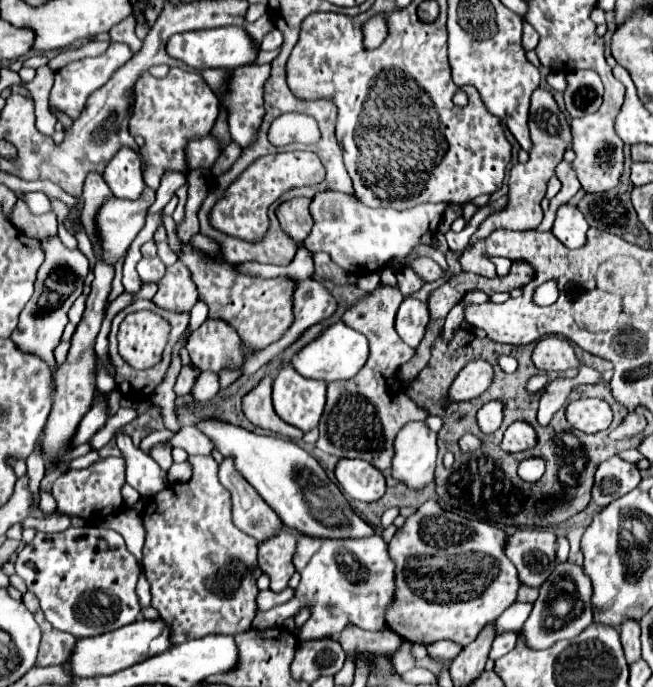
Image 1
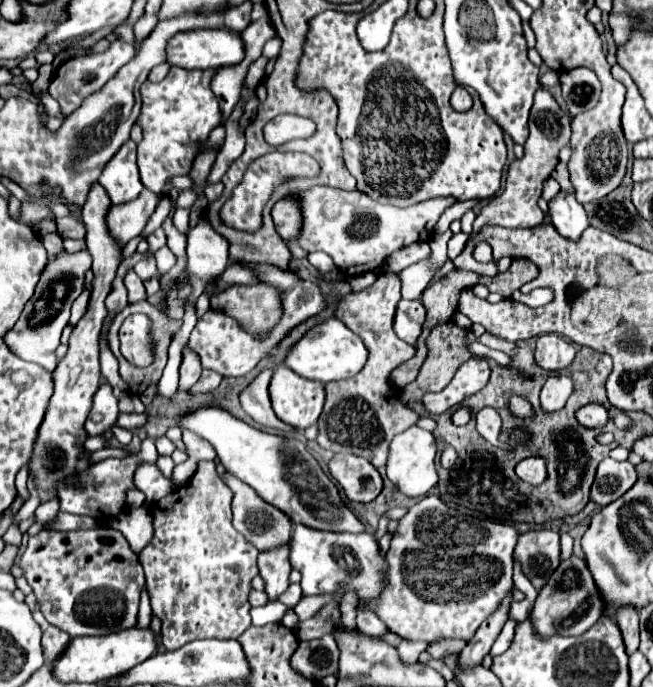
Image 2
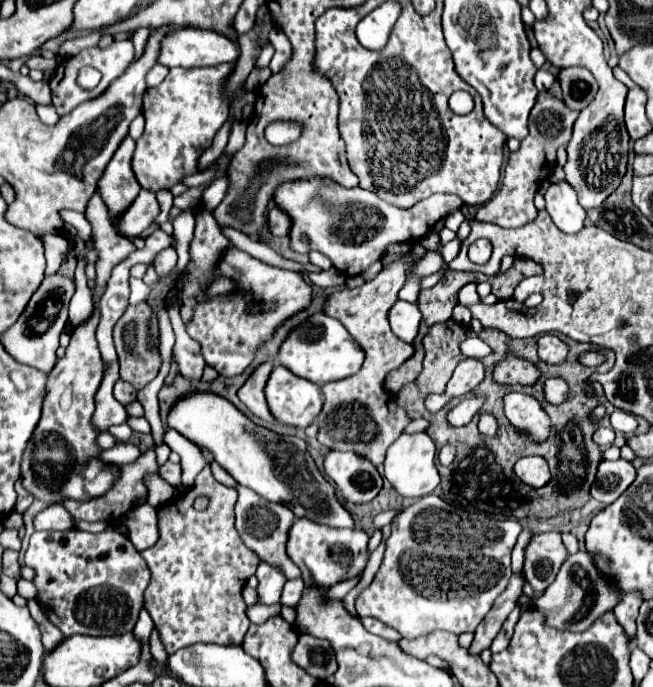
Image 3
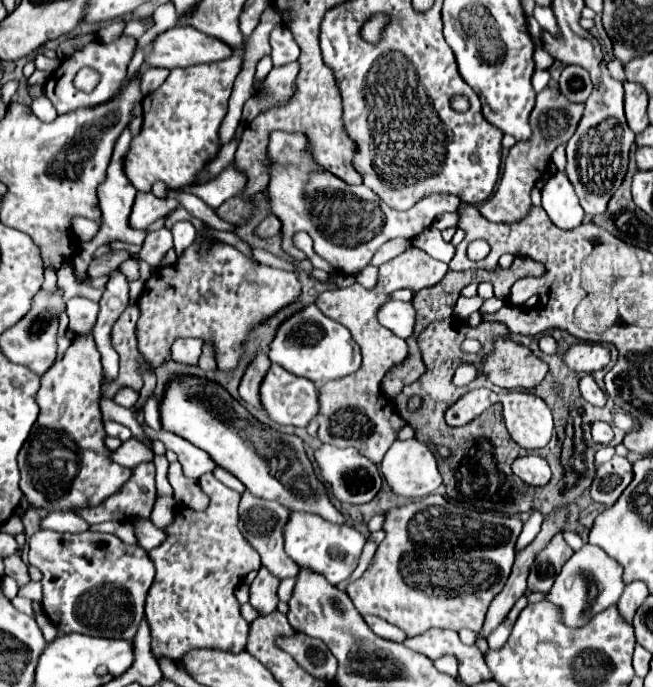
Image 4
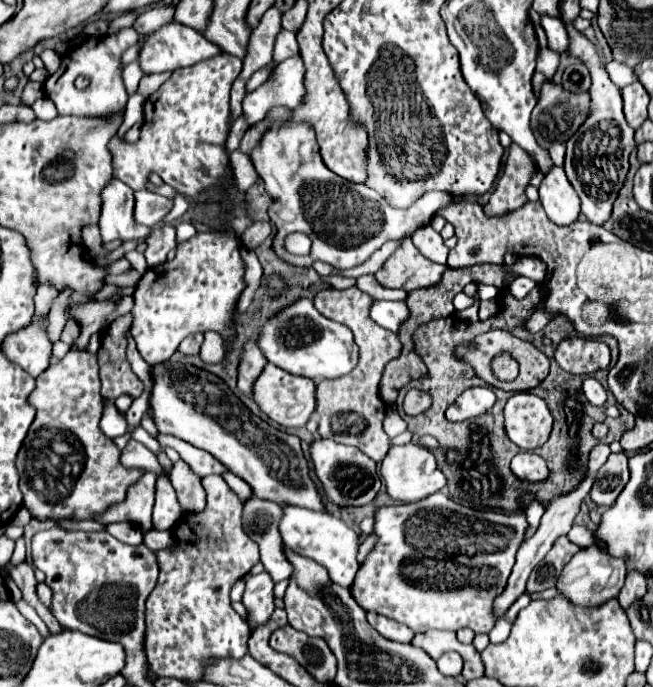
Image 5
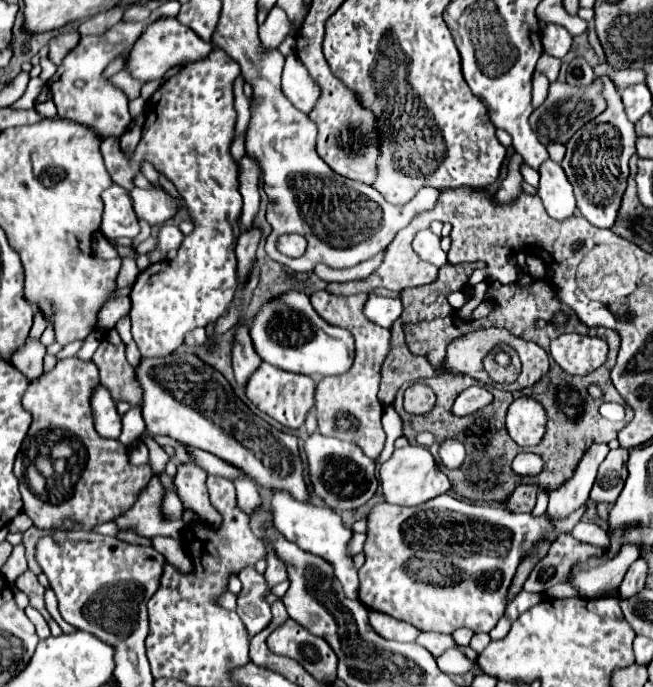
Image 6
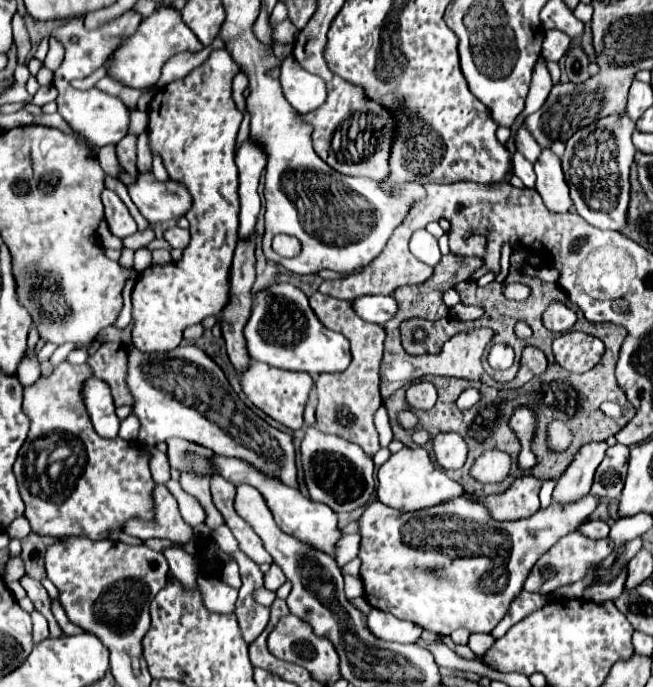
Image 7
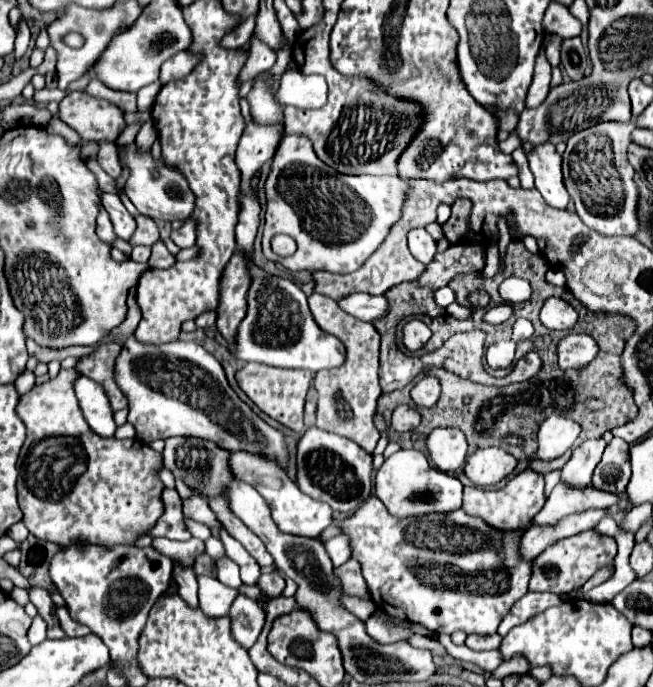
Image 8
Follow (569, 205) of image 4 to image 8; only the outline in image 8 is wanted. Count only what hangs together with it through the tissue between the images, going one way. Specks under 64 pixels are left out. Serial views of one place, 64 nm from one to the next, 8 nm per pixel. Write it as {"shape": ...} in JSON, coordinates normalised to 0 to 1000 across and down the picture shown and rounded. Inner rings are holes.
{"shape":[[[839,207],[821,213],[809,227],[809,236],[812,247],[821,256],[821,277],[830,282],[836,297],[867,306],[873,285],[861,265],[861,227],[851,224],[851,215]]]}

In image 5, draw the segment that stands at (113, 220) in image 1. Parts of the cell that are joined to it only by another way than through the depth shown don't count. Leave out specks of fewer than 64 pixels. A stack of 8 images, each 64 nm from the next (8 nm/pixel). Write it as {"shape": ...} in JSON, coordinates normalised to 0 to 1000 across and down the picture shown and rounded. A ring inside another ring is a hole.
{"shape":[[[214,277],[205,282],[208,300],[205,300],[205,320],[211,326],[221,326],[227,332],[239,329],[263,303],[263,291],[236,282],[230,277]]]}

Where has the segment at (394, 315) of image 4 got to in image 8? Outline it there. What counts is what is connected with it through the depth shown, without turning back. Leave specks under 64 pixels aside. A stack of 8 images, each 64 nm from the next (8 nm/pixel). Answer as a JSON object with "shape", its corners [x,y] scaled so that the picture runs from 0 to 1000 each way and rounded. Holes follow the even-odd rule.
{"shape":[[[542,428],[518,437],[527,454],[536,454],[548,466],[573,469],[594,457],[594,437],[591,431],[567,431],[567,428]]]}

